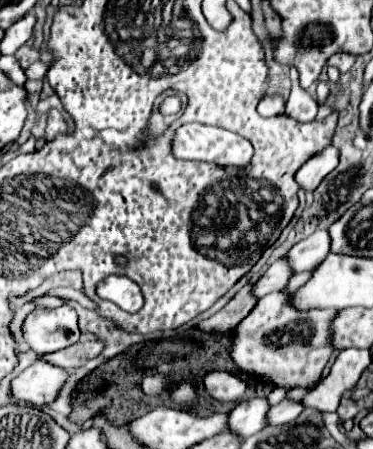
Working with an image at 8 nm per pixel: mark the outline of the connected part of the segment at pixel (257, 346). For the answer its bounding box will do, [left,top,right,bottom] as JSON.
[228,291,336,391]

